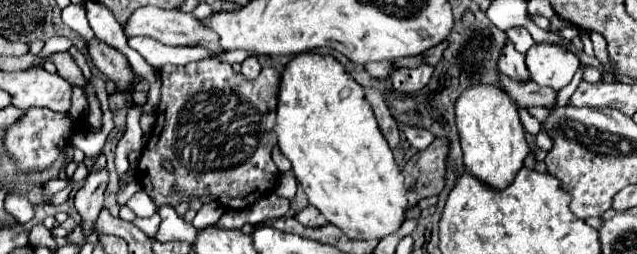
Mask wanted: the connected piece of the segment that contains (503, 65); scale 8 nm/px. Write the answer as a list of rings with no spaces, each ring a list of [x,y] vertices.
[[[506,40],[500,58],[498,58],[498,70],[514,80],[530,80],[526,64],[524,64],[524,54],[520,54],[510,40]]]

